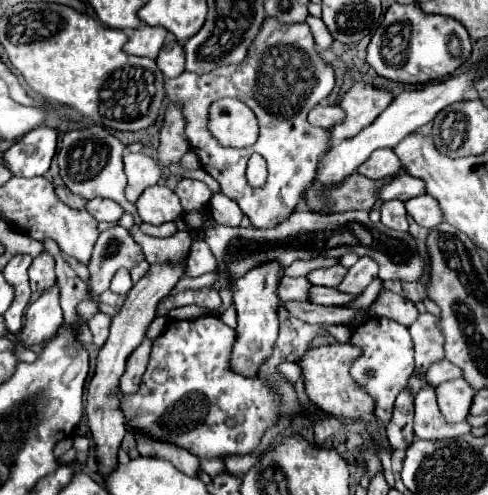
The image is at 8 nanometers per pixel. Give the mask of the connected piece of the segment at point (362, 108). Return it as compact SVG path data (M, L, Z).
M357 82L339 102L339 106L345 110L345 118L329 130L329 148L337 142L357 136L389 106L389 102L389 92L377 90L371 84Z

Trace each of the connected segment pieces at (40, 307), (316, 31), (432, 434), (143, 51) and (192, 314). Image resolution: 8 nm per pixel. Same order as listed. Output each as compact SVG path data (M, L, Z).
M53 286L43 292L39 300L29 304L25 314L25 326L21 328L21 346L37 346L51 340L63 324L63 314L59 306L59 288Z
M307 16L307 20L305 20L305 22L311 26L311 32L313 32L315 44L317 44L317 46L321 46L323 50L327 50L327 48L331 46L333 38L331 38L331 34L329 34L327 26L323 24L323 20L321 20L321 18L317 18L317 16Z
M433 386L421 388L415 398L415 420L413 432L419 440L443 440L467 434L471 428L469 424L449 424L444 420L438 405L435 404Z
M145 24L145 26L131 32L129 42L125 44L125 52L133 54L133 56L147 56L147 58L155 60L165 38L167 38L165 28Z
M181 306L181 308L175 308L167 314L169 320L187 320L187 318L199 318L203 312L207 312L205 308L199 308L199 306Z

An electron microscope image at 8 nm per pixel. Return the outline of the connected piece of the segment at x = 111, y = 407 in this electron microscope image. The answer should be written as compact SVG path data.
M185 262L153 264L149 268L149 272L137 284L133 284L133 288L129 290L123 308L115 314L115 318L111 322L109 338L107 338L105 346L99 350L97 370L95 370L95 376L89 382L89 390L87 390L85 412L87 412L91 436L95 440L95 452L97 452L99 472L101 474L105 474L105 472L109 472L109 470L113 470L117 466L117 450L119 450L121 440L123 440L123 436L127 432L127 428L125 428L125 416L121 412L121 402L117 398L119 378L125 372L127 358L143 342L145 330L151 324L151 320L155 318L155 308L157 308L159 300L163 300L169 294L169 290L183 278L183 272L185 272Z

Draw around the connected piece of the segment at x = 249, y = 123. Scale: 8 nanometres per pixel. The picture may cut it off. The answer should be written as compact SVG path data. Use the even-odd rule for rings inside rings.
M223 98L209 110L209 130L221 144L245 148L257 140L257 118L241 100Z

